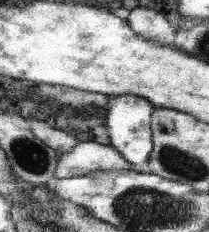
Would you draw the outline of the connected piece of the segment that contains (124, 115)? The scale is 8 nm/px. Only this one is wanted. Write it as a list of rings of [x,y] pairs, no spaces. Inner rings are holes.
[[[122,94],[115,96],[110,111],[106,116],[106,128],[110,137],[110,145],[114,147],[128,162],[134,162],[138,166],[144,164],[144,170],[148,168],[148,160],[153,149],[151,116],[154,105],[142,96],[134,94]]]

